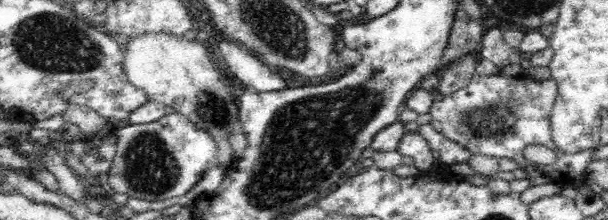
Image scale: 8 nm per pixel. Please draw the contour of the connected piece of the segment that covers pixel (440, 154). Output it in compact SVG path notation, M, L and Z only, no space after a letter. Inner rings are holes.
M431 123L420 125L419 132L430 145L430 151L437 163L460 164L460 162L468 162L473 155L462 145L451 141L448 137L438 132Z

